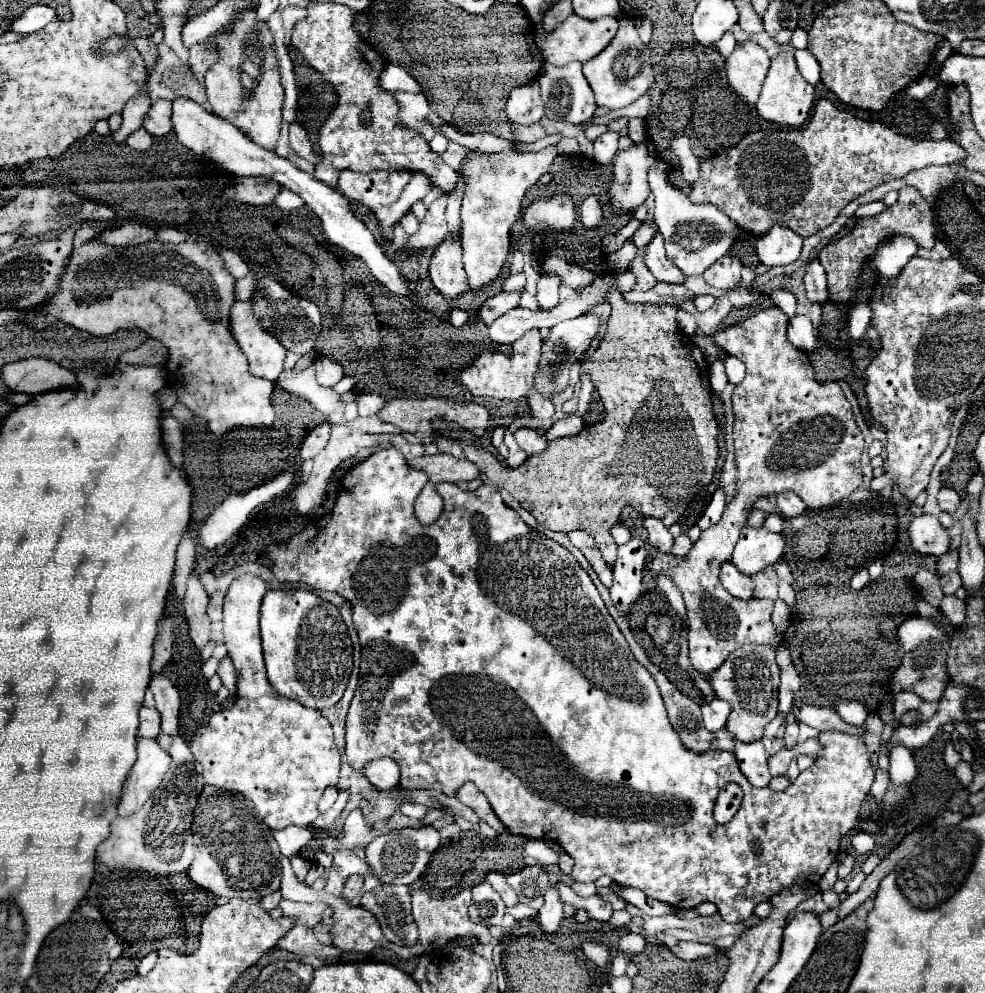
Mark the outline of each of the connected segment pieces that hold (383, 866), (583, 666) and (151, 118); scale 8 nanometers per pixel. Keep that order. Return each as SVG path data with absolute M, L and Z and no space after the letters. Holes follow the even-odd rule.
M433 826L391 830L387 834L377 836L373 842L369 842L369 846L365 850L367 864L369 864L371 872L377 874L383 884L413 884L425 870L431 854L437 850L439 842L441 842L441 836Z
M389 448L369 456L359 466L351 468L341 482L343 484L339 490L339 498L333 510L315 524L317 536L313 538L313 542L309 542L309 538L295 536L291 538L289 544L269 546L269 556L275 562L273 564L275 576L279 576L283 566L287 566L289 570L295 570L291 572L289 578L291 582L303 582L315 590L337 592L353 606L353 622L359 632L363 656L361 656L359 686L355 690L347 714L345 754L347 762L355 770L363 770L363 766L369 760L387 756L393 758L401 768L403 790L429 788L429 790L439 790L445 796L455 796L459 786L463 786L465 782L473 782L487 796L499 820L513 834L559 842L563 850L571 854L571 858L575 860L571 876L577 882L595 882L601 874L607 874L615 884L639 888L649 898L671 904L673 908L689 910L701 902L713 902L717 904L719 914L723 916L725 922L743 922L745 918L753 916L753 908L759 902L769 900L773 894L791 886L793 882L817 884L825 874L825 870L829 868L829 864L835 862L839 854L841 836L845 836L849 830L861 830L859 828L861 802L869 794L875 770L871 766L869 750L859 736L851 736L845 732L821 732L817 736L823 748L821 754L815 758L813 766L801 772L785 792L773 792L751 786L749 780L739 772L733 752L709 750L705 754L695 754L687 750L669 722L665 704L661 700L653 676L635 660L635 656L631 656L627 640L623 638L615 620L609 616L609 610L605 608L589 574L579 566L579 562L573 558L573 554L569 554L569 550L547 538L543 532L529 528L513 508L505 506L495 486L483 484L477 488L477 492L469 494L467 490L461 490L457 484L439 482L437 492L443 498L443 512L433 524L425 526L417 520L413 512L413 502L423 490L423 486L429 482L429 476L421 470L409 468L399 450ZM729 782L741 786L743 802L733 820L725 826L719 826L713 820L713 806L717 792L721 790L723 784Z
M157 100L149 108L143 126L151 136L165 136L167 132L171 132L171 100Z

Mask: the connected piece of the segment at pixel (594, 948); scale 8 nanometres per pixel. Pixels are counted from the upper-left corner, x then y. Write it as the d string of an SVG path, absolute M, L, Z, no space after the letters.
M585 942L583 944L583 952L585 956L599 968L605 968L607 962L609 962L609 948L605 944L591 944L591 942Z

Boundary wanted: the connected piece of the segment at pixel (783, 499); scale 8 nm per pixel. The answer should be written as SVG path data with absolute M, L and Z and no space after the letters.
M781 492L777 494L777 508L783 516L791 518L803 514L807 510L807 504L795 492Z

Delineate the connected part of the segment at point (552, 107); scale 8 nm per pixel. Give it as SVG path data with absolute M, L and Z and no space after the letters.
M569 62L567 66L559 66L559 68L545 64L537 82L541 86L541 96L543 96L547 118L571 122L571 124L585 124L585 122L593 120L597 104L595 104L595 98L593 98L593 90L591 90L587 78L581 72L579 62Z

